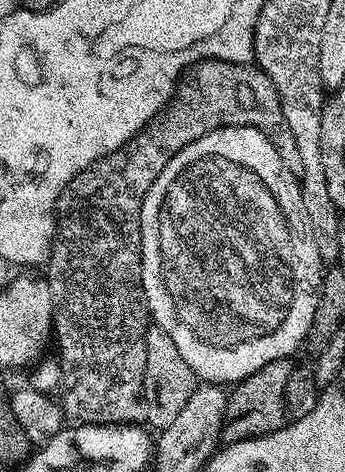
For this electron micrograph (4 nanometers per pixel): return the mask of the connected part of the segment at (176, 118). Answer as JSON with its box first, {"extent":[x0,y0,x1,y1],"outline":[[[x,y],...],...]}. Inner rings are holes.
{"extent":[45,62,305,425],"outline":[[[254,62],[243,63],[240,66],[228,66],[226,63],[207,63],[194,71],[193,77],[182,88],[179,99],[175,100],[175,103],[172,103],[171,108],[167,108],[167,111],[163,112],[163,115],[155,119],[155,123],[151,124],[151,130],[144,132],[136,141],[130,143],[130,146],[124,147],[123,151],[119,151],[118,155],[111,155],[111,158],[104,159],[102,163],[95,164],[95,167],[91,167],[91,170],[79,176],[79,179],[73,182],[71,190],[64,191],[63,196],[59,198],[55,242],[51,244],[51,256],[45,264],[45,270],[47,270],[45,272],[45,278],[49,285],[51,300],[53,301],[53,309],[51,310],[53,343],[59,346],[57,362],[61,369],[61,392],[63,391],[63,395],[61,394],[61,406],[64,416],[68,420],[74,421],[76,424],[130,423],[132,425],[139,425],[144,422],[143,378],[145,377],[145,369],[147,368],[145,365],[145,337],[147,336],[149,326],[149,312],[147,309],[147,299],[143,295],[141,205],[145,201],[145,197],[149,193],[153,181],[157,181],[161,169],[165,169],[167,162],[178,151],[185,149],[185,145],[189,145],[193,141],[197,141],[201,137],[205,137],[222,127],[255,127],[258,131],[263,131],[265,137],[269,137],[269,141],[277,149],[281,161],[285,161],[289,173],[293,173],[296,177],[301,177],[305,173],[305,164],[301,161],[301,153],[297,149],[297,141],[293,137],[293,132],[289,130],[289,121],[285,121],[285,113],[281,113],[281,97],[277,97],[277,89],[273,85],[273,81],[269,81],[266,73]]]}

